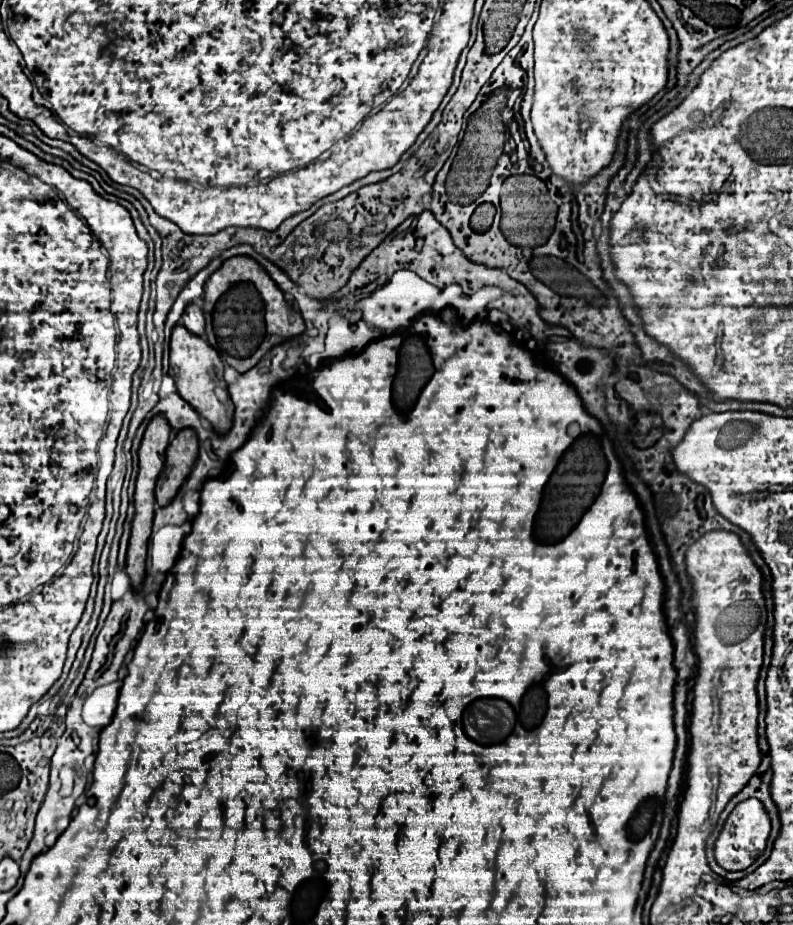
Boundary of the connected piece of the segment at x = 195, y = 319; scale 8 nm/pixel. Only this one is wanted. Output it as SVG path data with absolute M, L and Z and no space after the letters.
M190 304L182 316L182 324L196 336L204 336L204 316L196 304Z

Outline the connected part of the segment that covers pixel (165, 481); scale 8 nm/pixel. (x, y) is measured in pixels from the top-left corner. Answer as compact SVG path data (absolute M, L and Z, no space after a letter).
M190 428L180 430L168 446L166 466L156 482L158 506L168 506L176 498L180 486L192 472L192 464L196 462L196 456L198 456L196 432Z

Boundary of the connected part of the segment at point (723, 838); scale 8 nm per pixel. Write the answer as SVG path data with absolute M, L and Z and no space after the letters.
M744 800L740 802L732 814L728 816L728 820L724 822L724 828L714 844L714 858L718 862L718 866L722 866L724 870L746 870L754 858L758 854L764 852L766 848L766 840L770 836L770 820L768 820L768 814L764 812L762 804L758 800Z

